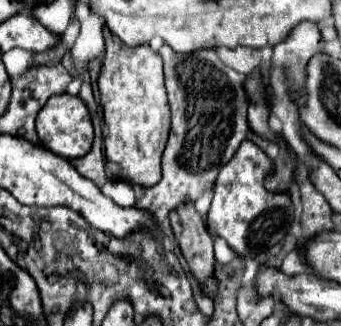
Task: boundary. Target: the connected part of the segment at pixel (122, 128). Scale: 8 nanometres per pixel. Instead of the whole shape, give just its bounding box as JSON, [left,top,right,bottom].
[99,27,169,185]

